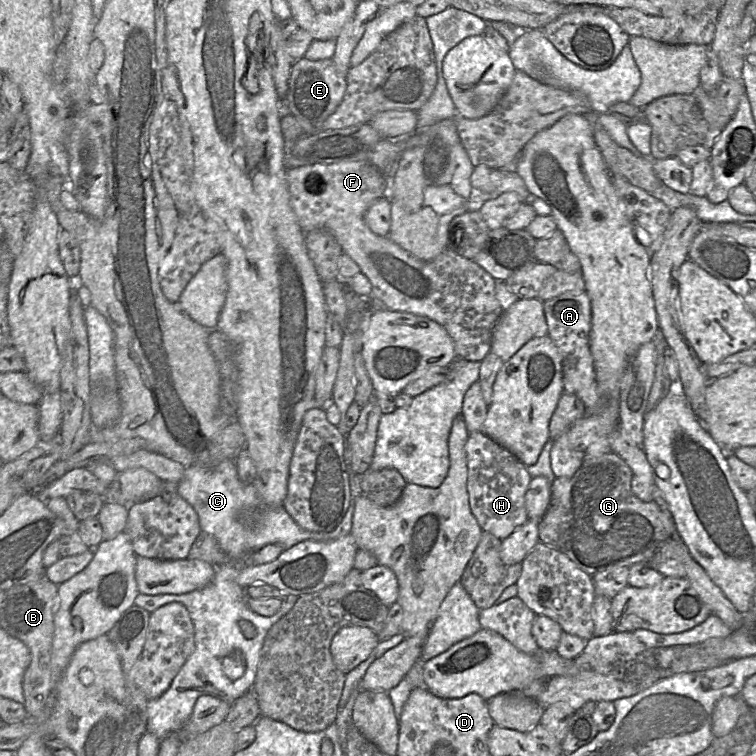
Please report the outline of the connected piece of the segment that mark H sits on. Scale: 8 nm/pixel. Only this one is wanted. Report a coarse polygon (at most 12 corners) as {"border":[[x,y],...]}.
{"border":[[481,431],[466,455],[471,512],[504,540],[528,520],[532,477]]}

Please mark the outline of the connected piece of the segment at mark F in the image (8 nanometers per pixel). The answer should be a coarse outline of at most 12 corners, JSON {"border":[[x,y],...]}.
{"border":[[368,161],[286,170],[302,230],[330,232],[372,300],[440,324],[483,361],[496,280],[447,248],[424,261],[375,235],[389,192]]}

